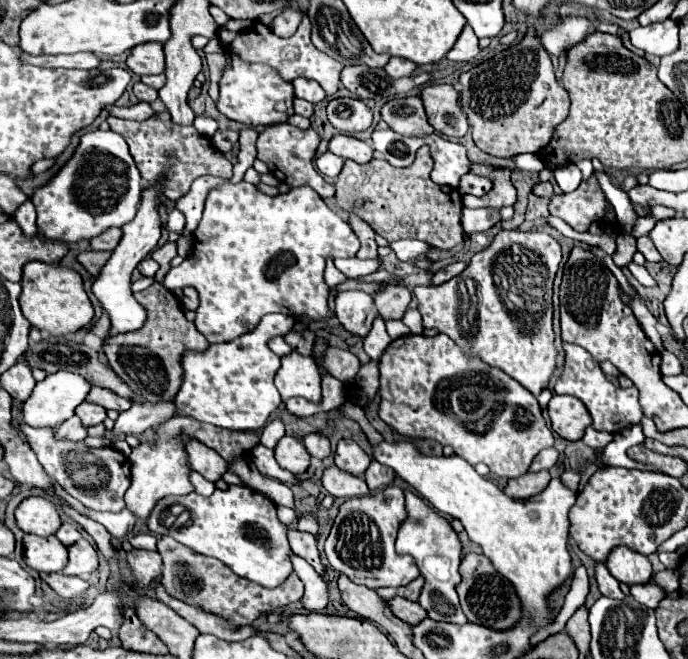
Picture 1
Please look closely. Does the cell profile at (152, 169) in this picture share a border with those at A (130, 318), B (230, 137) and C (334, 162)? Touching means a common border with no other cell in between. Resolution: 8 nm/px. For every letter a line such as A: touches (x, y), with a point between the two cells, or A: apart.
A: touches (156, 179)
B: touches (217, 148)
C: apart

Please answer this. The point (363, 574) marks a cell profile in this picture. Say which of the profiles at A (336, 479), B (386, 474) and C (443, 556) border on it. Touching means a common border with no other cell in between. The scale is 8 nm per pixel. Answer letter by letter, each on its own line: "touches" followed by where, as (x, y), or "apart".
A: touches (358, 496)
B: touches (381, 488)
C: touches (396, 537)

